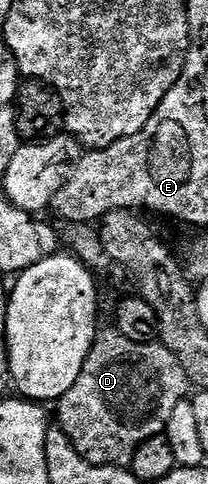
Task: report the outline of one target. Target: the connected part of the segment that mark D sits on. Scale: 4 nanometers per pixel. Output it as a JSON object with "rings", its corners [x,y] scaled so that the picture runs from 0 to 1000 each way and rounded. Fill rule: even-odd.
{"rings":[[[519,678],[457,700],[447,719],[409,744],[409,760],[389,760],[389,777],[370,777],[370,793],[313,810],[274,833],[284,845],[279,886],[313,893],[351,926],[409,950],[471,963],[625,965],[639,934],[697,909],[788,895],[813,876],[813,860],[832,860],[832,843],[904,820],[909,791],[889,777],[889,760],[760,705],[697,711],[639,711],[639,702],[601,702],[572,684]]]}

